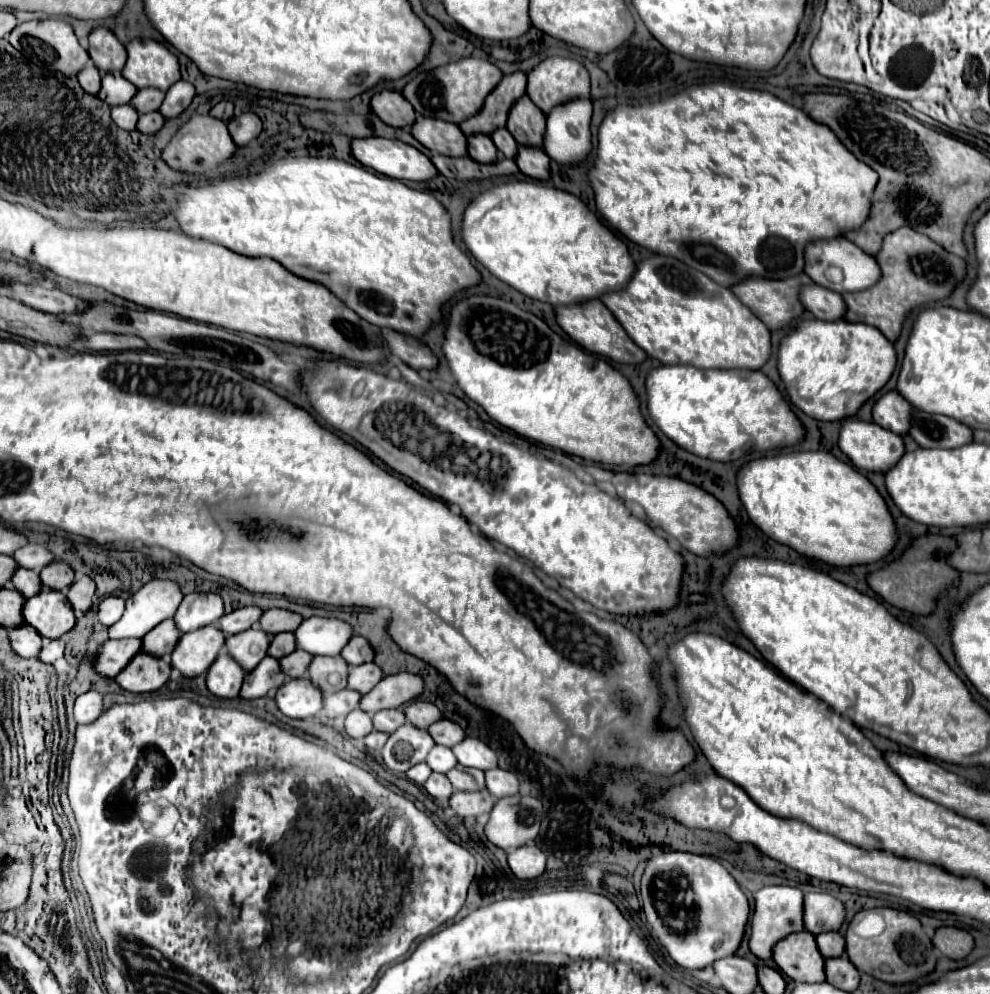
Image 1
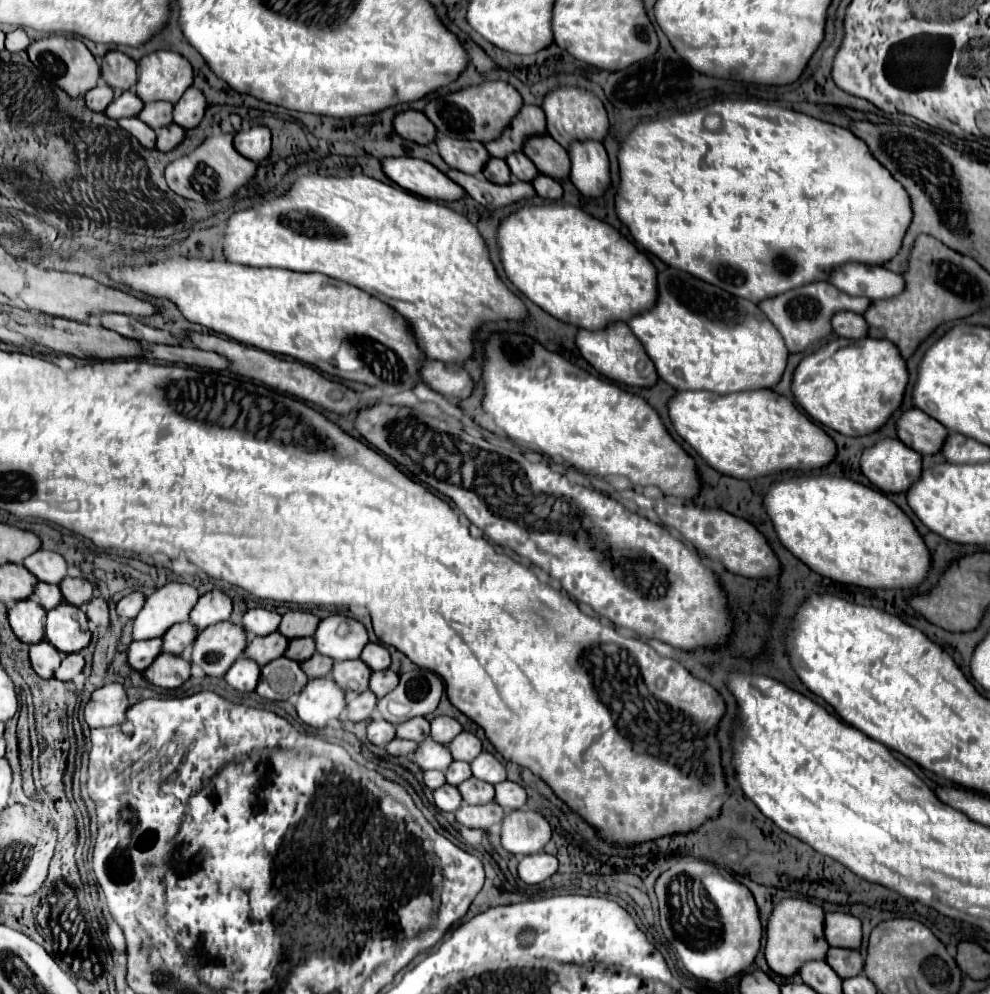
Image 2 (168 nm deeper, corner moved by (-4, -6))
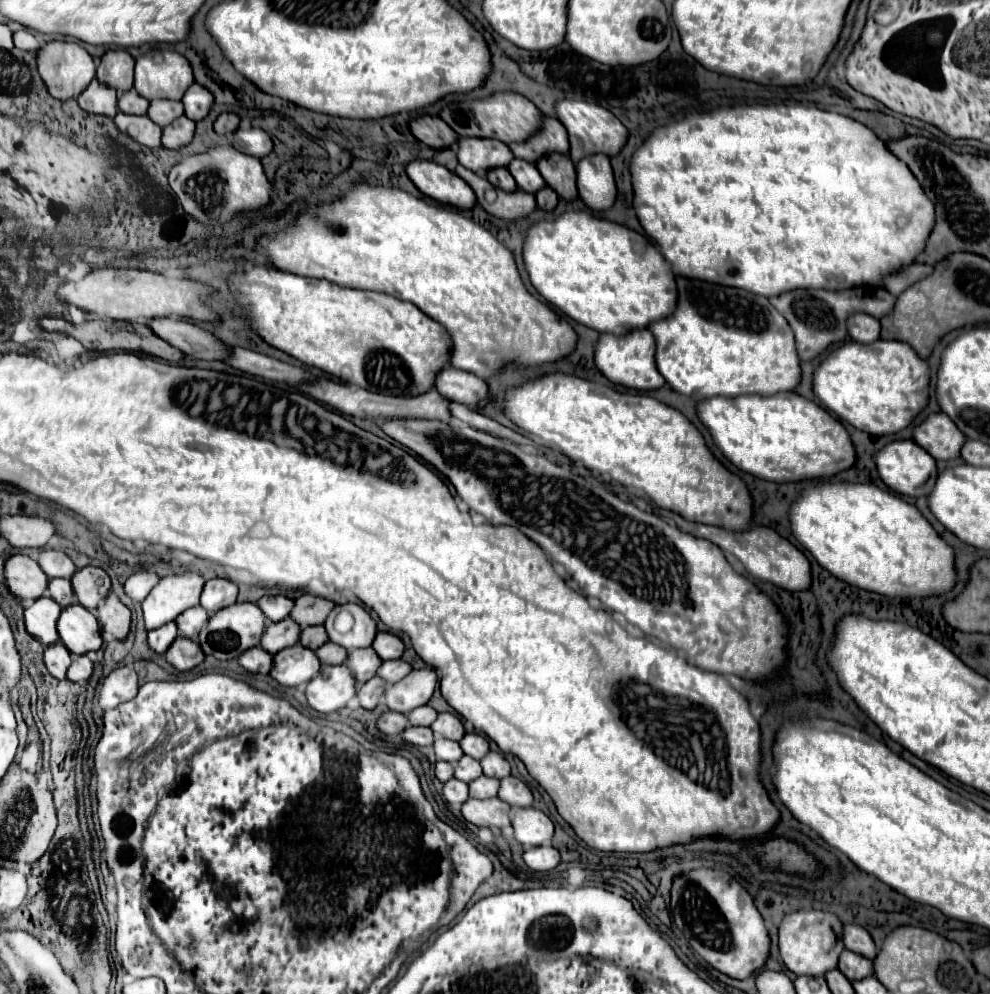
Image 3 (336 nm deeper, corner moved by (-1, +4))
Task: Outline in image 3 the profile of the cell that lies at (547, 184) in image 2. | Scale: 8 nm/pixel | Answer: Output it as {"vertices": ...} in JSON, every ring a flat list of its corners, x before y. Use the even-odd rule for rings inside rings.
{"vertices":[[549,186,537,192,537,206,539,206,541,210,551,212,551,210,555,210,557,202,559,202,559,198,557,198,557,194,555,194,555,192,553,192]]}

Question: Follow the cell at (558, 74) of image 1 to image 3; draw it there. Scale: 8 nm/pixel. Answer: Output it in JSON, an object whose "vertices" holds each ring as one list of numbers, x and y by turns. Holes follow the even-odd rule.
{"vertices":[[563,100,557,104,559,120,569,132,569,142,571,142,571,160,577,166,583,156,593,156,593,154,605,154,605,156,617,156,625,142,627,142,627,128,605,108,593,106,589,102,579,102,579,100]]}

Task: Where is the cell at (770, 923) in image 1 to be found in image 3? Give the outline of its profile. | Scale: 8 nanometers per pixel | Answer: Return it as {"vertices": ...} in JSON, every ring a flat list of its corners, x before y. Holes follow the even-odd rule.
{"vertices":[[793,912,779,926,779,950,785,966,797,976,823,976,837,968,837,960,845,950,843,926,833,914]]}

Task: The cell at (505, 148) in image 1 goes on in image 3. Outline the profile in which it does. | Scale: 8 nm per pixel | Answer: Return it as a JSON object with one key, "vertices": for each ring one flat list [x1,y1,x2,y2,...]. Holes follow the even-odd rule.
{"vertices":[[515,158,515,160,509,164,509,172,511,172,511,176,515,178,517,186,523,188,523,192,535,194,535,192,539,192,539,188,545,188,545,180,543,180,543,176,539,174,539,170,537,170,533,164,525,162,525,160]]}

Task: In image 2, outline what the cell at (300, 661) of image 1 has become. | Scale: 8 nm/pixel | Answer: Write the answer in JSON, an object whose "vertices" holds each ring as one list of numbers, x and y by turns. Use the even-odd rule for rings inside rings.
{"vertices":[[314,654,312,658,308,658,306,662,300,662,304,674,308,678,320,678,320,676,328,676,330,670,332,670,332,664,334,660,328,658,328,656,322,656,322,654]]}

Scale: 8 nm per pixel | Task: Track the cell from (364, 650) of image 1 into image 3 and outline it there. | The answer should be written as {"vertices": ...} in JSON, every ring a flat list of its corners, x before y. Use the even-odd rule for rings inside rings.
{"vertices":[[379,632,375,636,375,642,373,642,373,648,375,652,379,654,381,660,397,660,403,656,405,652,405,644,399,636,391,634,391,632]]}

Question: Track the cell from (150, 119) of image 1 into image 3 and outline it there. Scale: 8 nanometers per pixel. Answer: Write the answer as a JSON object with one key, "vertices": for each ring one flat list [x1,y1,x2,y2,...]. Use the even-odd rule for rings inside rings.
{"vertices":[[181,116,163,128,163,146,179,150,187,146,193,140,193,136,195,136,195,122,189,120,187,116]]}

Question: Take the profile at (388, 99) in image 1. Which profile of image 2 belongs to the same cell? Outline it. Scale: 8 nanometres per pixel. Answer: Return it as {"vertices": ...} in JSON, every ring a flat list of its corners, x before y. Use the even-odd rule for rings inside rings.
{"vertices":[[404,110,404,112,396,114,394,130,402,138,418,142,418,144,434,142,434,132,436,132,434,124,422,112,416,112,416,110]]}

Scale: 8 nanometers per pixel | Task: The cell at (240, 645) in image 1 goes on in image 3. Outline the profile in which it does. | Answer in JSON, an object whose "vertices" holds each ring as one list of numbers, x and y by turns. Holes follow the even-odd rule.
{"vertices":[[285,618,281,622,267,624,267,630,261,638,261,646,267,652,275,654,287,646,295,646,299,642,299,636,301,636,299,624,295,624,291,618]]}

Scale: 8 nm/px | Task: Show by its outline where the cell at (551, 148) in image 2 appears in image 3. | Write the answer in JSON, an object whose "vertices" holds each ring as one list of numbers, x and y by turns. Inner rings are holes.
{"vertices":[[549,154,537,162,537,170,541,172,543,180,549,188,555,188,557,196,573,202,577,198,577,184,575,184,575,166,569,156]]}

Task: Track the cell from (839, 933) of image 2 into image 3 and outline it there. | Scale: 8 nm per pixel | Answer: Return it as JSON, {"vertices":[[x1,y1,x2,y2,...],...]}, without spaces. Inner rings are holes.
{"vertices":[[853,924,843,926,843,942,845,942,847,950,851,950,859,956,865,956,869,960,875,960,875,956,877,956,877,948,875,948,873,938,861,926,853,926]]}

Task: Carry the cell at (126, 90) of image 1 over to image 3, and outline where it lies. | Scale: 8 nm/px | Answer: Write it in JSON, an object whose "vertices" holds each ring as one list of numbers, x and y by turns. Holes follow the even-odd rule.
{"vertices":[[135,90,119,94,119,110,121,112,143,116,143,114,147,114,147,108,149,108,149,100,139,96]]}

